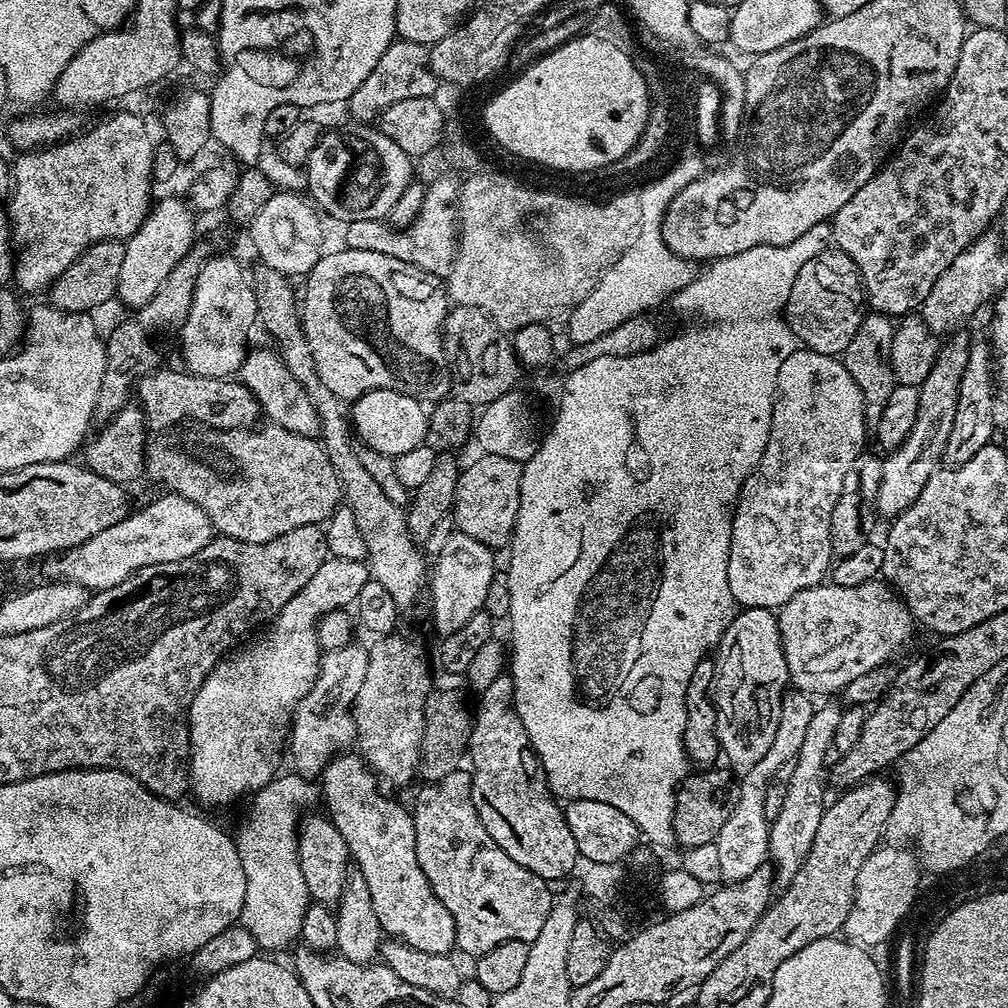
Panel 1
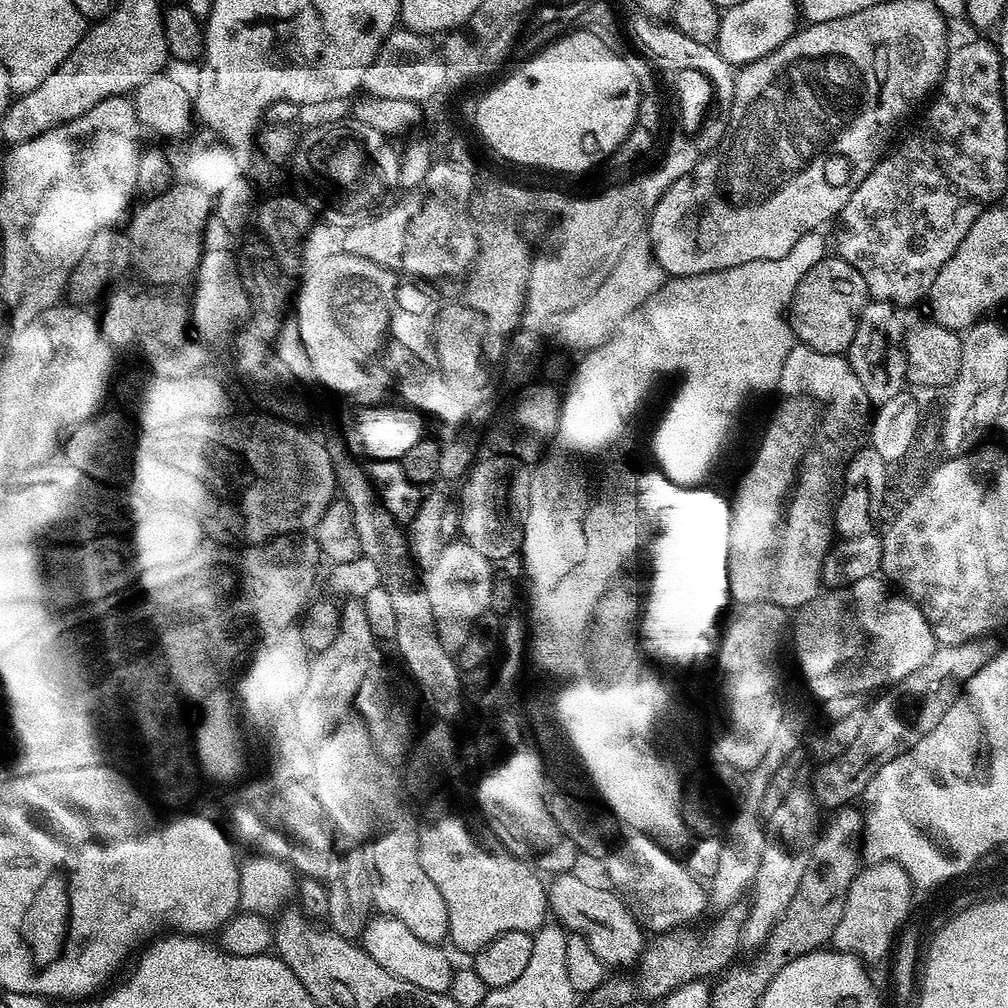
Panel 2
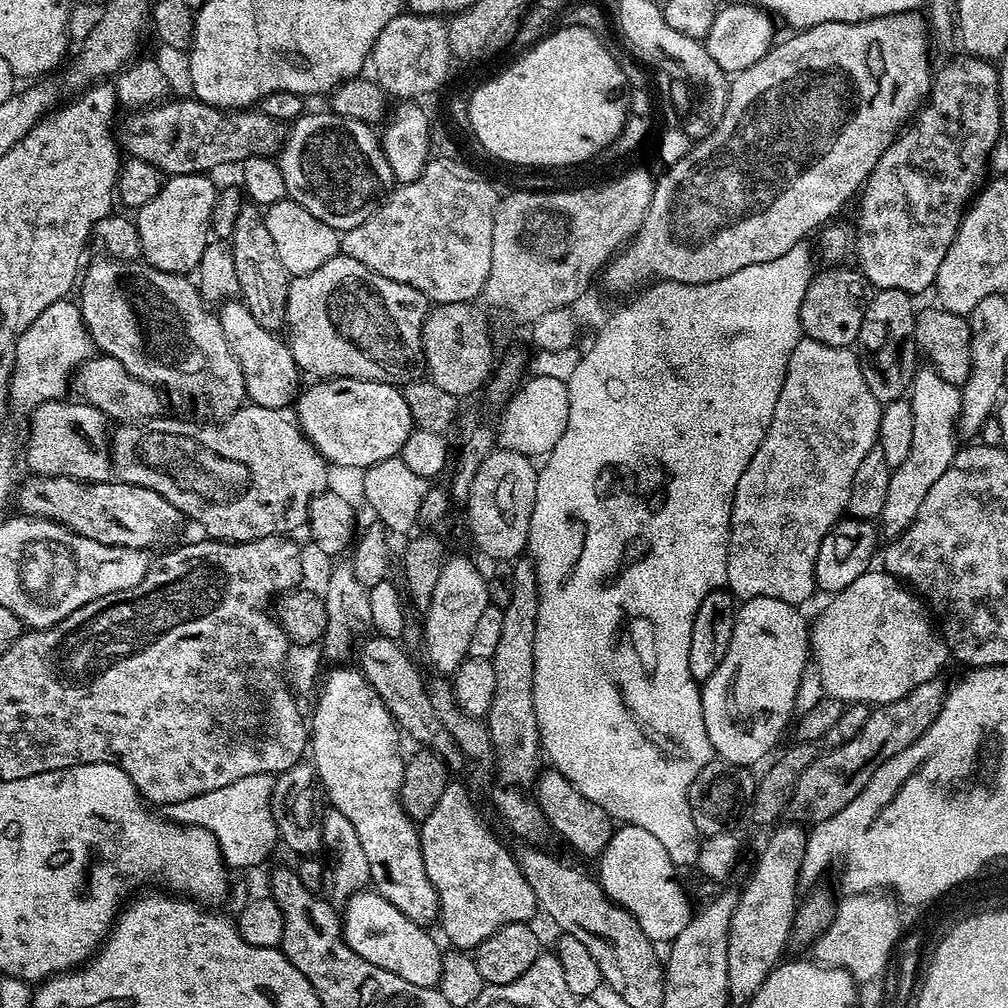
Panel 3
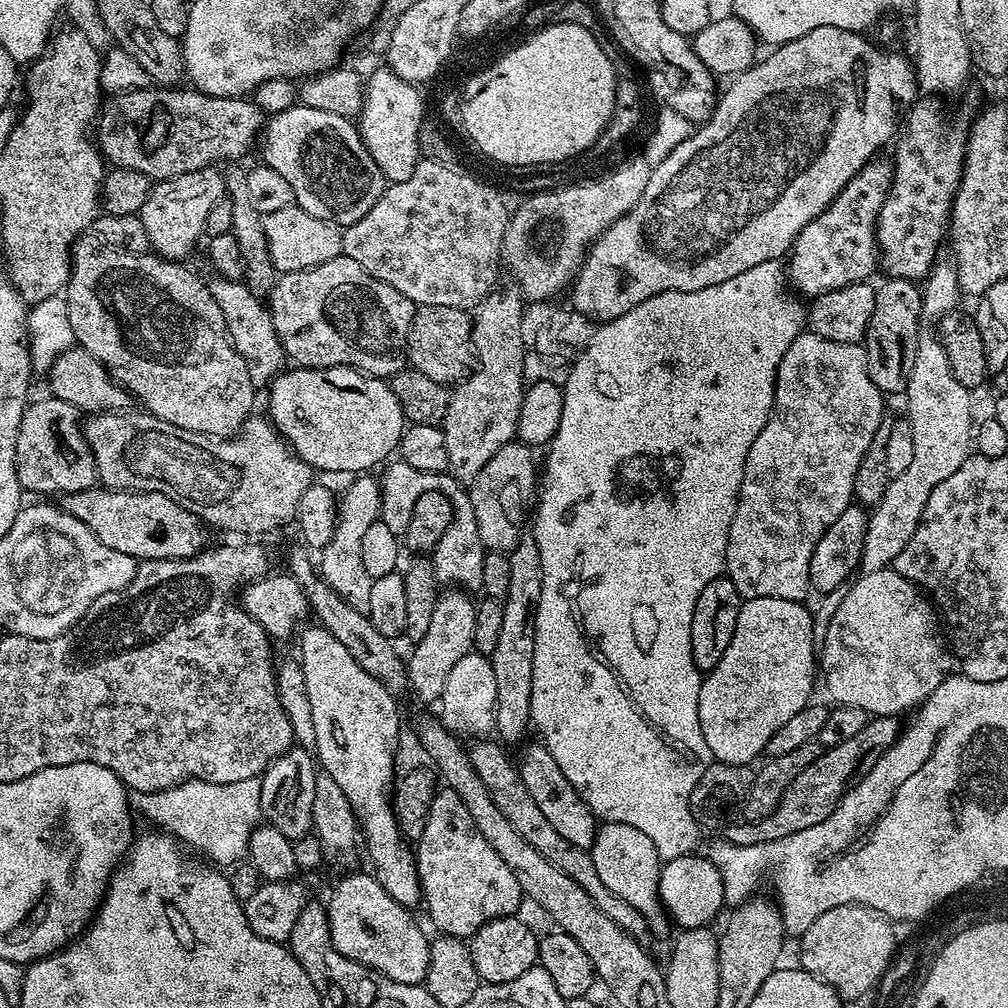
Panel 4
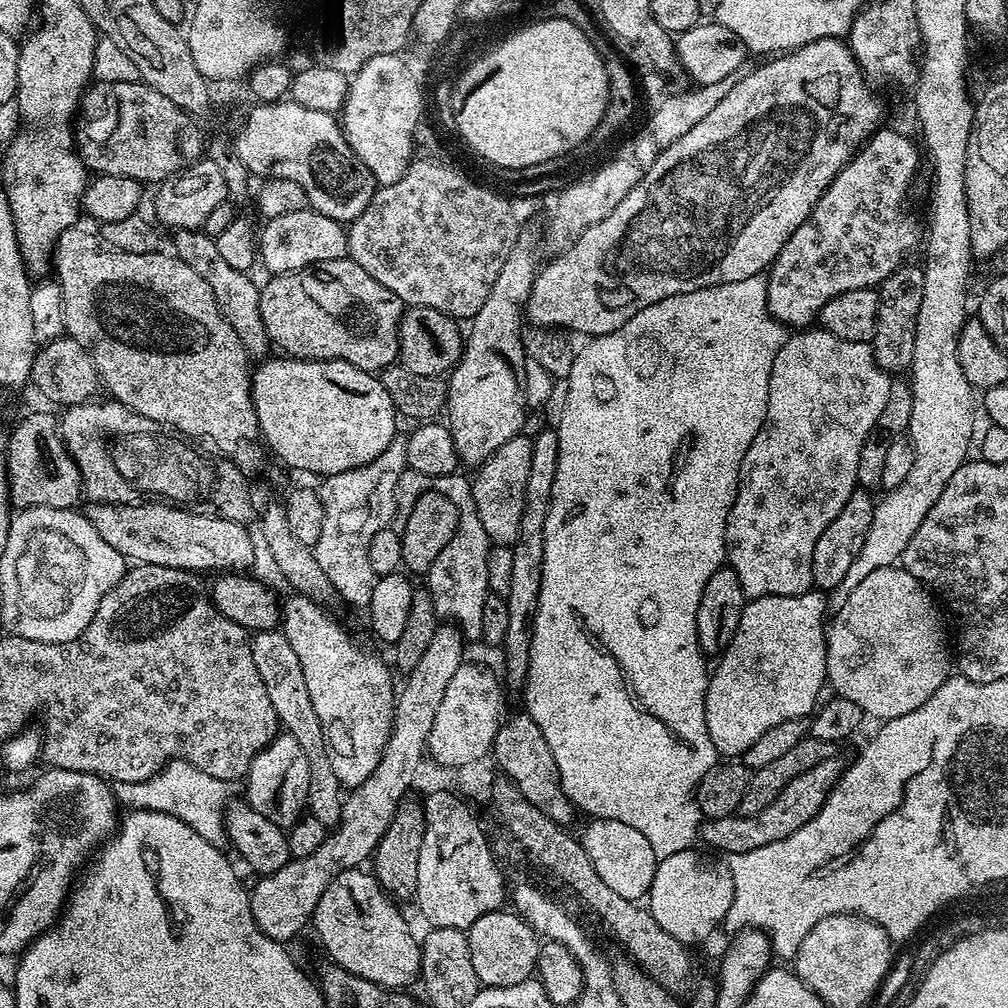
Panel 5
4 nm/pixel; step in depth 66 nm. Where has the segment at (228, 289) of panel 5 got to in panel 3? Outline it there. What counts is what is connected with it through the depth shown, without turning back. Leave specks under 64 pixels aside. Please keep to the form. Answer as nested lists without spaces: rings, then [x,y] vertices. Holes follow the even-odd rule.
[[[239,299],[223,301],[219,305],[218,315],[226,346],[230,346],[234,358],[242,366],[245,397],[258,406],[287,409],[302,388],[302,373],[297,368],[287,343],[275,331],[262,326]]]

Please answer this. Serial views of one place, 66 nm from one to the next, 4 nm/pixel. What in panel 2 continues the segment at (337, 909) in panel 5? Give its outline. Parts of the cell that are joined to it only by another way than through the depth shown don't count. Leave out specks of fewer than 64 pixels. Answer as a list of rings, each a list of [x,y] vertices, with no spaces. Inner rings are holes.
[[[373,915],[365,928],[362,947],[367,956],[382,966],[382,970],[390,970],[390,974],[402,978],[402,982],[411,982],[413,986],[422,986],[422,990],[431,992],[447,993],[452,987],[454,963],[443,952],[445,949],[439,944],[414,938],[414,934],[410,934],[410,930],[406,930],[405,924],[398,922],[396,916]]]

